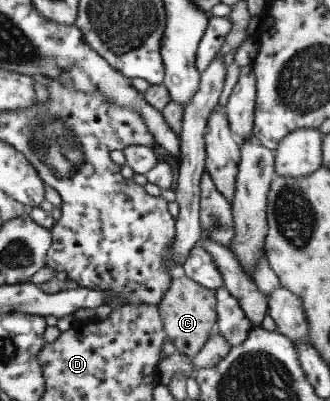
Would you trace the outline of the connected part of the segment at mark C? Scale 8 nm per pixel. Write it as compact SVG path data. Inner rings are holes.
M179 274L159 305L167 338L175 345L177 352L190 357L198 355L217 331L217 291L203 287L199 282Z

